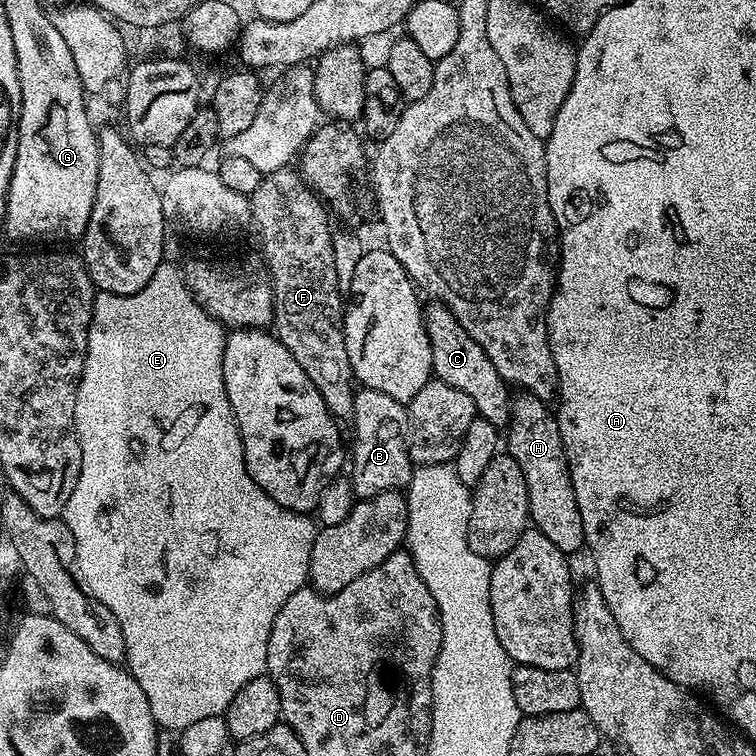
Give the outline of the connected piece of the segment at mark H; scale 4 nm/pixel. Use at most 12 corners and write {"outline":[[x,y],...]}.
{"outline":[[526,391],[510,400],[506,452],[528,515],[558,550],[585,547],[560,427]]}

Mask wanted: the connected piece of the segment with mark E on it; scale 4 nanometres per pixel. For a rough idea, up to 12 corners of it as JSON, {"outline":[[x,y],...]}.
{"outline":[[97,291],[62,519],[161,729],[267,673],[318,531],[220,321]]}

